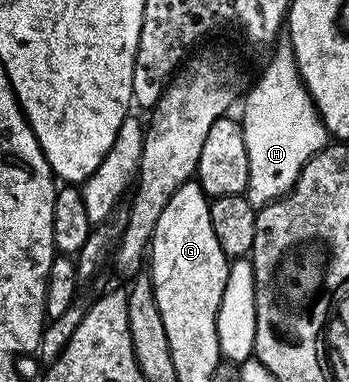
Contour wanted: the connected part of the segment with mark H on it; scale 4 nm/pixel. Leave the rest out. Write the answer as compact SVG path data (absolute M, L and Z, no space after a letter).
M288 40L276 43L273 55L265 66L265 71L257 78L257 83L244 95L245 111L239 114L239 121L243 128L243 144L247 144L247 160L249 161L249 189L247 197L250 204L255 208L266 206L268 202L274 202L282 198L289 189L297 183L307 160L315 156L321 149L330 145L331 135L323 124L317 105L313 103L313 97L309 89L305 87L304 80L295 60L293 46Z

